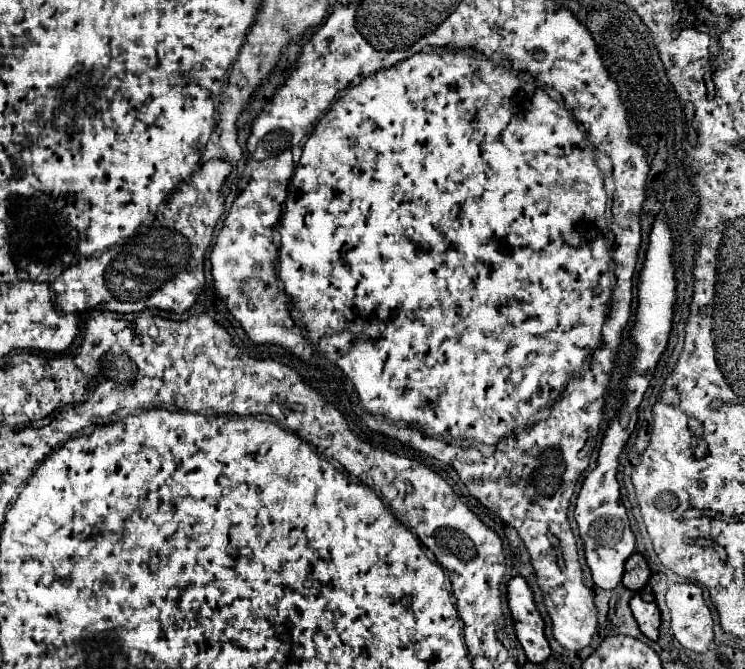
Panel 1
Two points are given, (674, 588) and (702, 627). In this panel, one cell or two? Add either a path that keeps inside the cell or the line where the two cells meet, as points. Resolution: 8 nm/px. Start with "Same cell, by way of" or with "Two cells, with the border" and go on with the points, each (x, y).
Same cell, by way of (695, 623)

